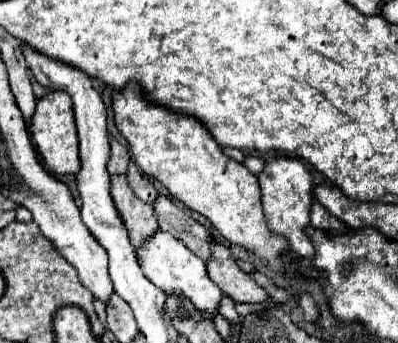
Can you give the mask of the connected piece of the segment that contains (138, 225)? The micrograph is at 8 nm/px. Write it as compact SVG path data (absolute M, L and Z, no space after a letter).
M112 177L110 185L112 185L110 195L114 199L116 211L122 219L122 223L126 225L126 231L128 231L134 251L138 253L138 249L146 243L146 239L150 239L158 231L154 207L146 205L144 201L140 201L134 195L126 177Z

